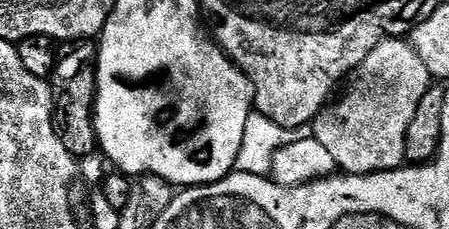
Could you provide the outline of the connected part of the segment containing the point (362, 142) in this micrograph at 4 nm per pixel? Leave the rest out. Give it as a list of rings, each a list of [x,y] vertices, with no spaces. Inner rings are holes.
[[[385,39],[351,74],[348,90],[311,121],[311,136],[334,155],[334,163],[345,174],[395,171],[405,164],[408,128],[422,95],[430,92],[428,83],[426,64],[411,44],[404,39]]]

